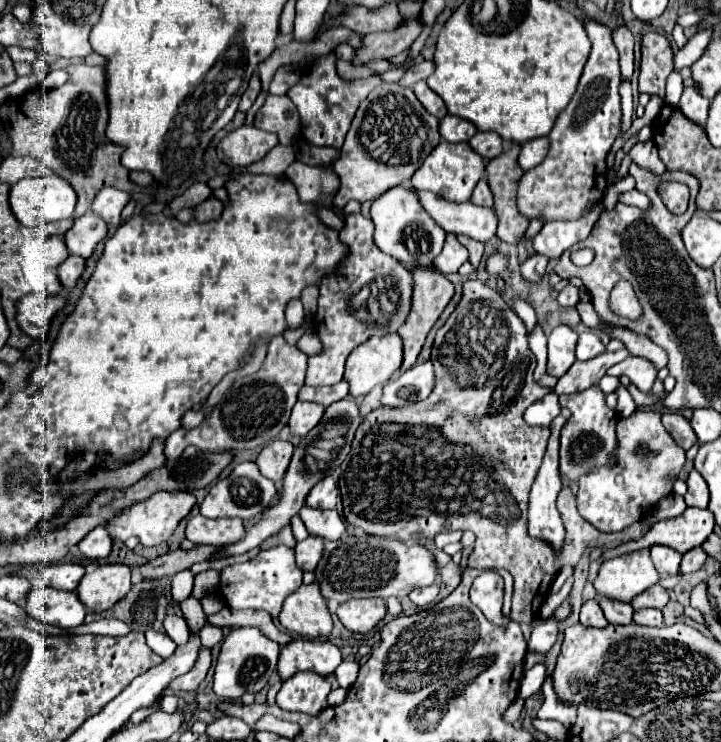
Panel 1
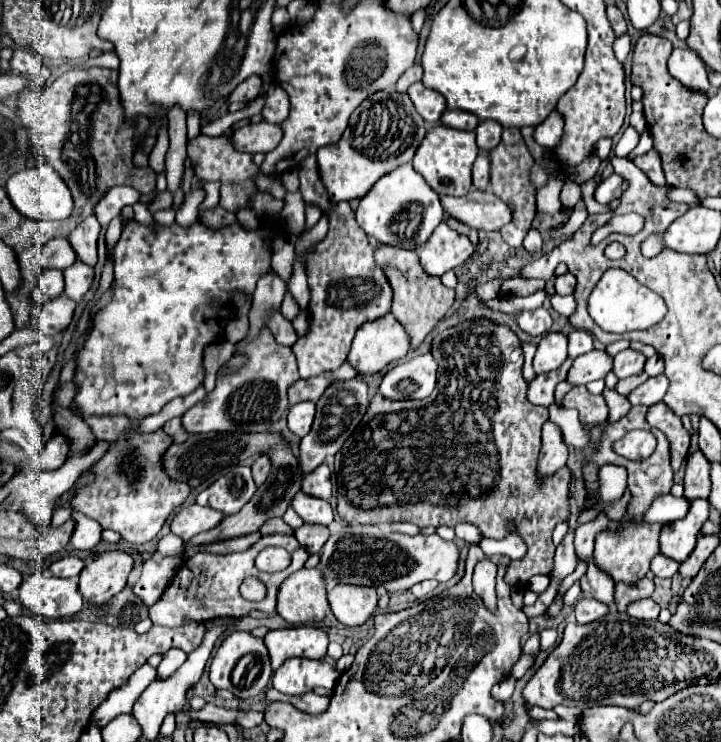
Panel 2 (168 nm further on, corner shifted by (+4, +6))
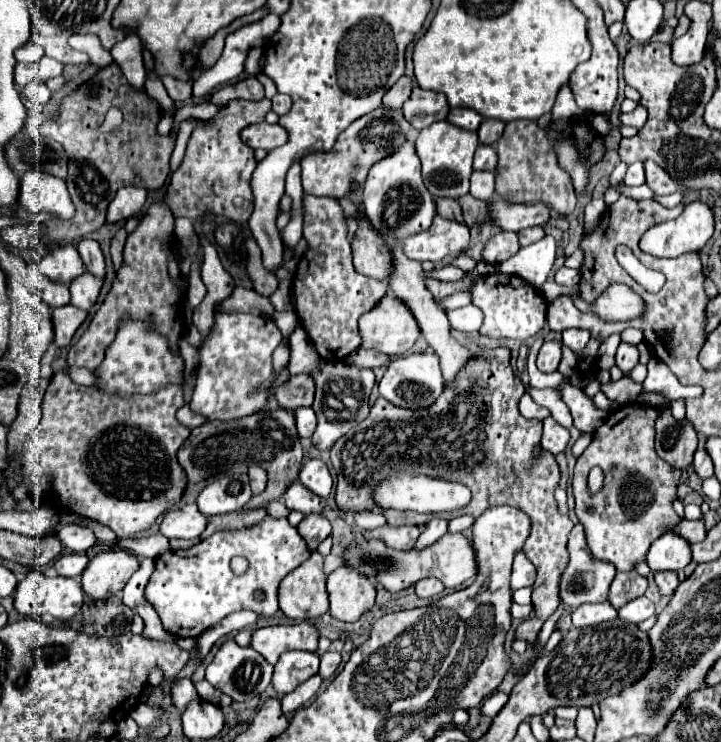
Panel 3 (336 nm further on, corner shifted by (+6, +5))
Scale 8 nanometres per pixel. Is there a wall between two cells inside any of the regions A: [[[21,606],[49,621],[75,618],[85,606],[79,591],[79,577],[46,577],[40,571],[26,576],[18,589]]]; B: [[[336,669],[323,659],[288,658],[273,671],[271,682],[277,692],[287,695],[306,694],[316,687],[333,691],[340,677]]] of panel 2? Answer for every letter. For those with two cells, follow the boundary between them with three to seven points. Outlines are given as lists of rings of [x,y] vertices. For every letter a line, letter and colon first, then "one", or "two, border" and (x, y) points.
A: one
B: one

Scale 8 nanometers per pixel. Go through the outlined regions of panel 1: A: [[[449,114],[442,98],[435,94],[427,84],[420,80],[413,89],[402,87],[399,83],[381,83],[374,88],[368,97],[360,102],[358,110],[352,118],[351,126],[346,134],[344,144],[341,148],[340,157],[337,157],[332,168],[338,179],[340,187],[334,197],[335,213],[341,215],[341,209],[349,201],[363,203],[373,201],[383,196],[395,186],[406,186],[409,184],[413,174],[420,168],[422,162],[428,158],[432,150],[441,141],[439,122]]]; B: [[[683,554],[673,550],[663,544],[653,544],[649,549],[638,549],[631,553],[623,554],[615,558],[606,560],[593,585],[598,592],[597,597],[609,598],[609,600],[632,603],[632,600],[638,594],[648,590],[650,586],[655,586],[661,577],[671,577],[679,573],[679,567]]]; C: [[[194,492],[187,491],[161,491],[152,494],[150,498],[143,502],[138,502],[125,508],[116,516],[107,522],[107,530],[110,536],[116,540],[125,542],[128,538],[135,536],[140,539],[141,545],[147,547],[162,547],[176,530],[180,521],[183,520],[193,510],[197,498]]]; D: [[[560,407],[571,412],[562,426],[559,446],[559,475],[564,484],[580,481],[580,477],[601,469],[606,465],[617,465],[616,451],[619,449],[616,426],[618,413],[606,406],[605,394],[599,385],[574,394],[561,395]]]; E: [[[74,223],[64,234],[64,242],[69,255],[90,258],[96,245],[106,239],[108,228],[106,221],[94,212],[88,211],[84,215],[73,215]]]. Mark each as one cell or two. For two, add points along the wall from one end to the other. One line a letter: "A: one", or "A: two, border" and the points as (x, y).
A: two, border (413, 89), (415, 97), (439, 119)
B: two, border (649, 549), (651, 562), (661, 576)
C: one
D: one
E: one

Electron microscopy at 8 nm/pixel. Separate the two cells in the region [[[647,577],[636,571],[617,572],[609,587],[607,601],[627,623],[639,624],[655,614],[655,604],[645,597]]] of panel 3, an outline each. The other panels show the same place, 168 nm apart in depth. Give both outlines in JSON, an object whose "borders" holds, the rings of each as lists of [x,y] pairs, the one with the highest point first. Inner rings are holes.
{"borders":[[[[636,571],[617,572],[610,584],[607,601],[614,609],[620,609],[626,603],[645,596],[648,585],[647,577],[639,575]]],[[[638,597],[620,609],[617,609],[618,617],[627,623],[639,624],[655,614],[655,604],[647,597]]]]}

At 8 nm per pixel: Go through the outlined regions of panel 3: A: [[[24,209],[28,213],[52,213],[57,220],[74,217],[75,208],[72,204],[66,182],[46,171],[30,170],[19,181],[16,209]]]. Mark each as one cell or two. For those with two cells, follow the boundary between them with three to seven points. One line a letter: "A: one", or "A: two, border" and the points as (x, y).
A: one

